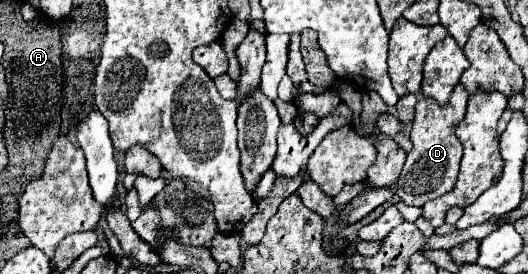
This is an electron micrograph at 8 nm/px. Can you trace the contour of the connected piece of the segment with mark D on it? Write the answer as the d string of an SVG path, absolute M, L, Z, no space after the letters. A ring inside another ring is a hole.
M461 84L455 86L455 90L445 106L439 106L433 98L419 96L419 102L415 108L415 120L411 126L413 150L407 154L403 172L397 180L397 194L405 204L423 206L425 202L443 196L445 192L449 192L455 186L457 174L459 174L459 162L461 162L461 154L463 154L461 142L455 136L455 128L465 116L467 98L469 98L469 94Z

